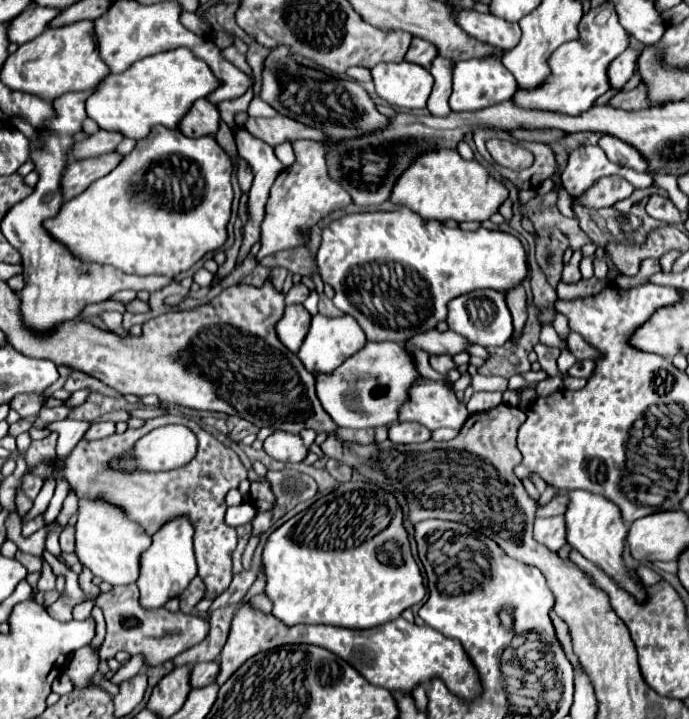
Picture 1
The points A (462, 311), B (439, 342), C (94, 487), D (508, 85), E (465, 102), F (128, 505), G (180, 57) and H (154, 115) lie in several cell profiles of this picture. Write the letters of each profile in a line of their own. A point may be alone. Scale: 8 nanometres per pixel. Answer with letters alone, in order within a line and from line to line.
A
B
C F
D E
G H

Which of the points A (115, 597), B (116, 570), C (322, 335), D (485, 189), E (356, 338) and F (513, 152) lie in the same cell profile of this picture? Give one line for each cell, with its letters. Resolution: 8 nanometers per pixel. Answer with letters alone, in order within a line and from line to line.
A
B
C E
D
F

